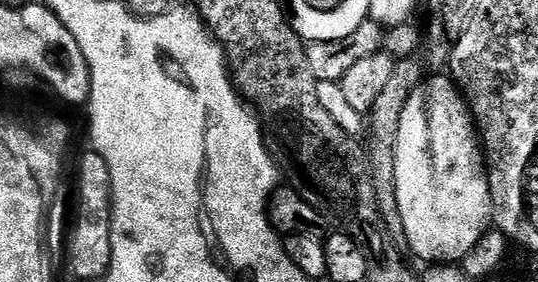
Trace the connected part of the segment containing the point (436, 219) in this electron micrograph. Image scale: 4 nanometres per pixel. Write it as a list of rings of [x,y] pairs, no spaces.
[[[444,74],[425,79],[410,94],[406,110],[402,110],[396,157],[390,161],[390,168],[396,175],[396,208],[400,211],[400,224],[404,227],[404,236],[413,254],[420,260],[429,260],[427,263],[432,266],[452,266],[463,261],[470,250],[474,250],[476,243],[489,231],[494,213],[476,121],[468,110],[468,103],[460,95],[459,88],[447,75],[440,75]]]

